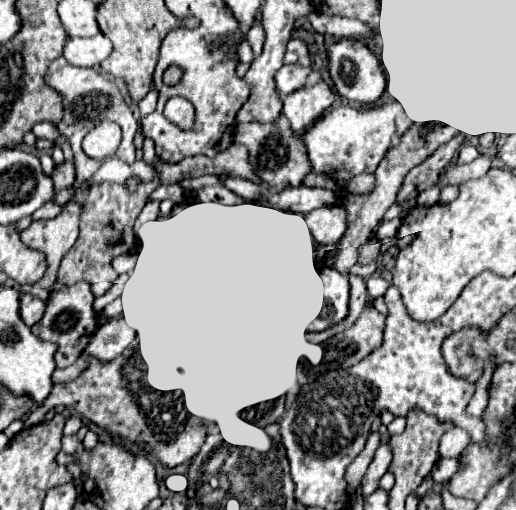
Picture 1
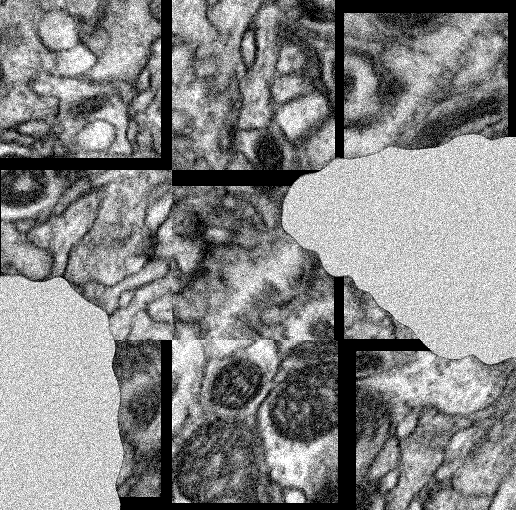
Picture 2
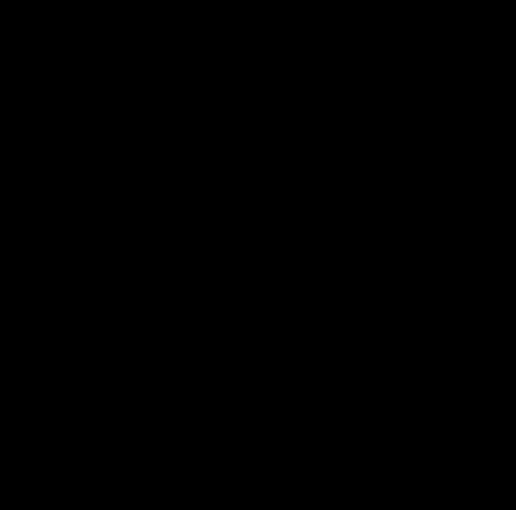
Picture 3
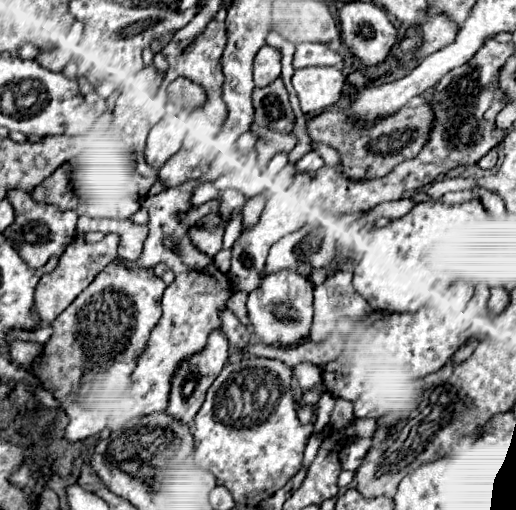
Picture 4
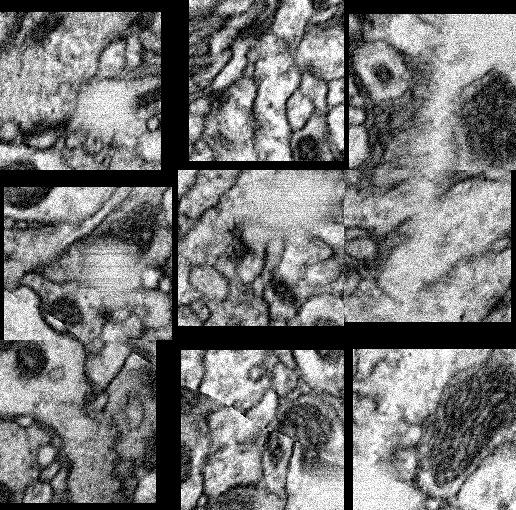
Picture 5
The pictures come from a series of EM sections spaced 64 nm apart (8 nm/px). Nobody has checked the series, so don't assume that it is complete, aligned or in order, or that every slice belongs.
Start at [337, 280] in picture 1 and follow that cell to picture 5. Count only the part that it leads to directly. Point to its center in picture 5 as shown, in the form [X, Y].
[328, 357]

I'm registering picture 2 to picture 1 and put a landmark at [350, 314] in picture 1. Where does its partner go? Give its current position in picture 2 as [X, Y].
[352, 314]

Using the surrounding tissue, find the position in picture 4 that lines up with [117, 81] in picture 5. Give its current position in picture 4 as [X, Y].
[116, 4]

